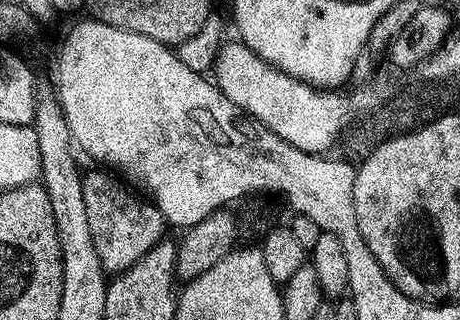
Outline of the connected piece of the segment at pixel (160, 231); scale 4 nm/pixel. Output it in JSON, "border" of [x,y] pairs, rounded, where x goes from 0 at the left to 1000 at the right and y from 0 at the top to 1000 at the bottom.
{"border":[[[207,525],[215,528],[202,528],[180,553],[196,728],[226,850],[257,859],[315,803],[361,738],[363,688],[333,628],[317,622],[296,588],[274,575],[261,550],[243,553],[241,544],[226,541],[226,525]]]}

